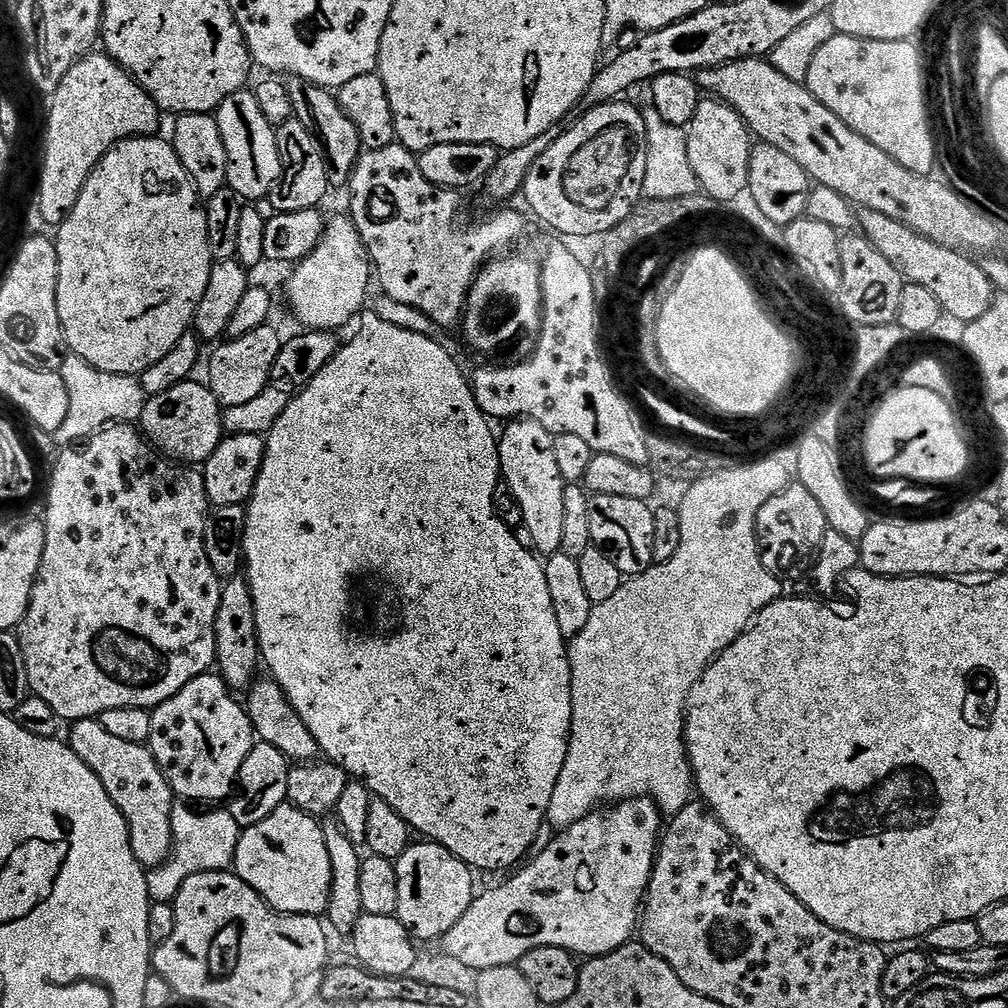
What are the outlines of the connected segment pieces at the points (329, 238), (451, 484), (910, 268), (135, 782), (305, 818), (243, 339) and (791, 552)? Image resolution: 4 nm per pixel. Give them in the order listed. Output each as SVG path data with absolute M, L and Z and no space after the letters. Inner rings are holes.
M351 215L336 216L327 221L324 235L318 246L305 260L299 261L291 269L292 277L288 280L288 304L296 315L296 320L305 329L313 332L335 333L336 328L344 328L360 312L364 299L368 296L368 276L370 280L370 261L362 238L354 226Z
M372 316L357 330L356 337L348 345L345 348L343 345L337 351L336 357L326 366L322 366L322 370L318 370L312 381L289 399L282 418L278 418L271 432L267 433L264 461L252 491L252 499L246 505L248 517L242 533L242 568L254 598L260 659L263 667L265 669L268 667L267 675L284 691L284 697L288 699L290 706L296 711L308 733L318 742L321 753L331 763L343 768L349 777L356 779L357 776L365 784L361 785L373 797L385 800L408 823L409 829L416 831L417 828L424 835L421 837L450 850L469 868L473 870L481 868L484 872L496 872L499 868L510 867L511 864L519 865L529 855L528 847L535 842L540 827L545 827L550 798L554 794L554 786L558 786L558 774L562 774L568 743L572 737L572 671L568 661L568 644L562 630L558 630L558 617L554 615L554 602L550 602L550 589L546 586L543 563L538 559L535 551L526 547L523 539L520 541L516 537L518 535L513 529L506 527L499 520L495 512L494 490L496 484L502 480L502 473L498 436L495 431L492 433L491 427L493 428L493 425L478 406L476 396L472 393L472 385L466 372L464 376L463 370L456 365L455 358L438 341L431 340L420 332L411 332L408 328L387 324L386 321Z
M865 211L863 215L864 221L861 224L859 221L858 228L860 226L868 235L867 243L876 248L882 258L889 260L907 283L926 286L926 290L938 298L947 315L949 312L954 319L961 320L961 325L967 326L982 318L982 314L991 308L994 299L992 283L971 255L954 248L943 248L938 242L910 230L910 226L886 214Z
M99 719L77 720L71 725L71 728L68 745L78 758L95 772L99 781L106 788L108 796L126 819L132 853L140 863L140 867L151 870L159 868L162 864L167 864L168 857L172 854L172 810L176 803L176 797L166 782L157 760L154 759L151 749L147 745L124 742L122 738L117 738L114 734L107 734Z
M284 803L262 822L243 829L237 842L234 872L257 892L269 909L277 908L280 914L290 916L320 916L328 907L331 894L331 864L321 821Z
M267 323L258 330L250 330L250 334L233 336L215 345L217 348L213 350L212 357L208 360L206 388L211 399L213 396L220 403L221 409L251 402L258 398L258 394L262 394L262 390L270 387L274 362L278 362L282 343L282 336L279 336L272 327L271 323Z
M799 482L789 483L783 492L774 494L756 519L756 545L763 553L766 570L774 577L796 576L813 567L816 553L820 550L822 538L828 532L826 515L818 506L818 501ZM781 552L784 556L776 556Z

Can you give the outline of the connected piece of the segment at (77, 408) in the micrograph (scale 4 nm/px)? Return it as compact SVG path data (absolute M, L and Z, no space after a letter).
M65 355L59 370L62 382L70 394L70 410L66 410L66 422L54 434L61 446L72 446L87 441L102 428L113 424L132 424L139 421L144 412L146 397L139 379L122 374L106 374L90 366L81 356Z

